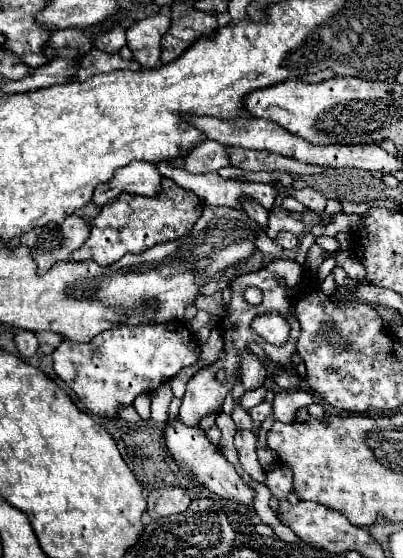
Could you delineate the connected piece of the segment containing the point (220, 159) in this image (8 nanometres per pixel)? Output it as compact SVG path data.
M206 139L190 149L182 161L182 167L190 173L212 173L220 167L228 167L228 155L224 145Z

